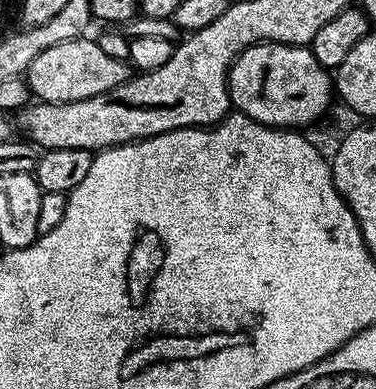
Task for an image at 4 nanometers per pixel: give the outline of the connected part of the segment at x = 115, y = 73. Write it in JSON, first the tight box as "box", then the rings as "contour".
{"box":[26,39,130,101],"contour":[[[77,39],[58,43],[58,47],[46,47],[34,63],[30,63],[26,74],[26,84],[33,98],[40,101],[77,101],[90,99],[94,95],[108,93],[117,89],[127,81],[130,69],[118,59],[110,59],[106,51],[102,51],[99,40]]]}

